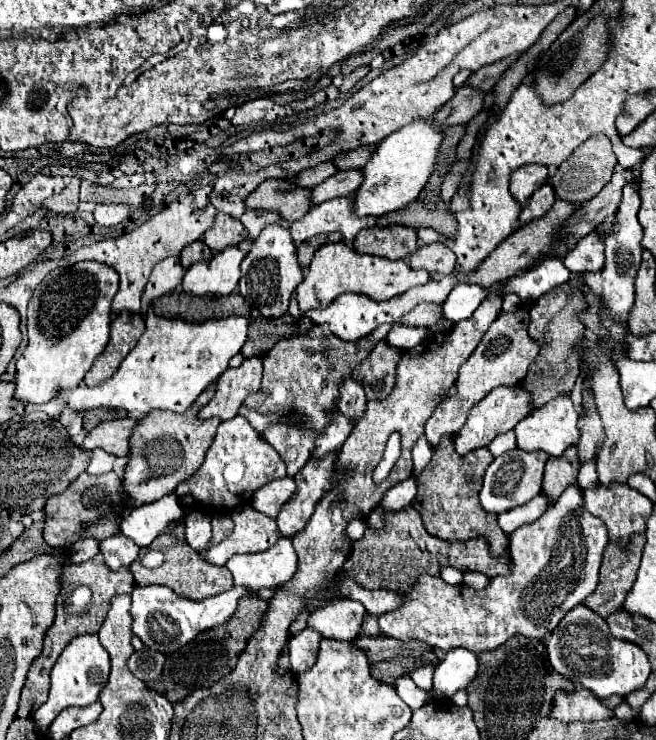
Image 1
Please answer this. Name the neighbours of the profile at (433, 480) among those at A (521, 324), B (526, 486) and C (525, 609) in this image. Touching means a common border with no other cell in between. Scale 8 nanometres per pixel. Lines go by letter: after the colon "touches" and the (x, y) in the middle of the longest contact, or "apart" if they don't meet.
A: touches (442, 439)
B: touches (480, 489)
C: touches (508, 543)

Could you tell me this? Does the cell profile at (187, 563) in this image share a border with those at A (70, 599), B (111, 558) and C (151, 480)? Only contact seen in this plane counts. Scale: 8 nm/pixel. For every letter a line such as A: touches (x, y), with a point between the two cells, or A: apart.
A: touches (133, 575)
B: touches (136, 559)
C: apart

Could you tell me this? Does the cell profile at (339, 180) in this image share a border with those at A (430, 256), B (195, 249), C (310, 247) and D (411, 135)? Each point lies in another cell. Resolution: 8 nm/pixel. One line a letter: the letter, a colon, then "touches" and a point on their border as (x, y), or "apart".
A: apart
B: apart
C: apart
D: touches (360, 183)

